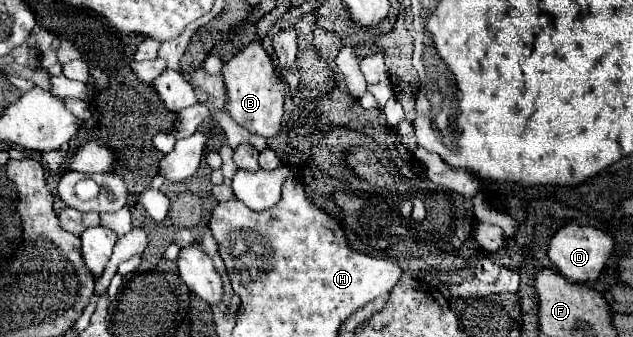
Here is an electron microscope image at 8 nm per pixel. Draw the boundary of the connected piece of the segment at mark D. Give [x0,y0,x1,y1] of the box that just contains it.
[547,224,613,282]

